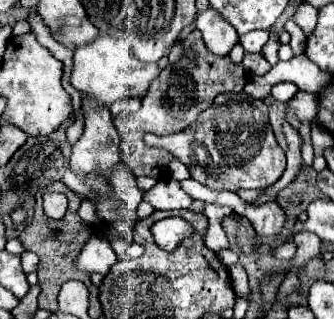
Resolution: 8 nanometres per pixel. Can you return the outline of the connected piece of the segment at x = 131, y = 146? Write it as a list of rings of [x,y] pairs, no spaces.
[[[195,29],[185,43],[191,43],[193,49],[197,51],[197,63],[187,63],[187,61],[179,61],[175,65],[165,67],[155,79],[153,85],[149,87],[147,97],[143,99],[143,105],[137,113],[131,115],[117,115],[115,127],[121,135],[121,155],[123,155],[123,163],[127,165],[127,169],[131,171],[133,177],[139,175],[147,175],[147,177],[155,177],[155,179],[163,179],[167,177],[167,167],[173,159],[173,155],[165,149],[157,149],[157,147],[147,147],[143,141],[143,135],[147,131],[153,131],[155,135],[169,135],[169,133],[179,133],[183,129],[187,129],[189,125],[193,125],[193,121],[197,121],[199,113],[205,111],[205,107],[209,107],[213,103],[213,99],[219,93],[235,93],[235,91],[243,91],[245,83],[249,81],[249,75],[245,73],[243,65],[235,65],[231,63],[229,55],[225,57],[217,57],[213,55],[205,43],[201,33]]]

